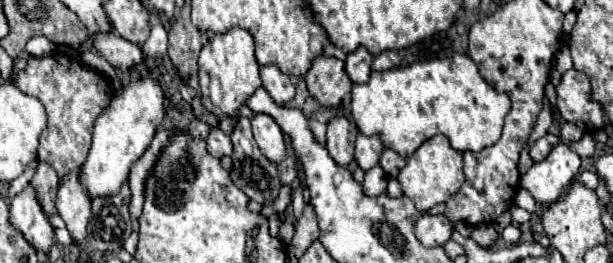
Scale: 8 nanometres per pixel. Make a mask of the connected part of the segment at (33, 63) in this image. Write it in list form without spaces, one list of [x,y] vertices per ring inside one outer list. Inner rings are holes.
[[[48,54],[40,58],[30,56],[26,68],[16,74],[16,86],[24,94],[38,98],[46,108],[48,126],[40,136],[38,160],[50,164],[62,180],[66,174],[84,164],[84,156],[92,144],[94,120],[100,116],[100,112],[104,112],[104,108],[108,108],[112,88],[100,72],[90,70],[78,58],[68,54]]]

